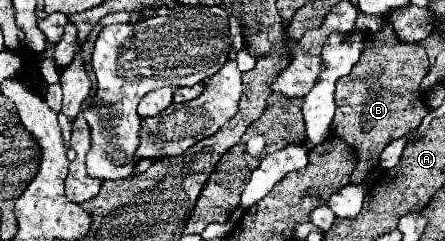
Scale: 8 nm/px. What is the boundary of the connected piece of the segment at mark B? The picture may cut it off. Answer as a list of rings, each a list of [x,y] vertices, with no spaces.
[[[384,18],[384,30],[376,36],[366,36],[362,58],[352,72],[336,82],[336,114],[332,132],[352,148],[356,158],[350,184],[362,184],[378,166],[382,150],[410,130],[416,130],[428,114],[420,94],[420,82],[428,74],[426,50],[416,44],[404,44],[396,38],[392,24]]]

